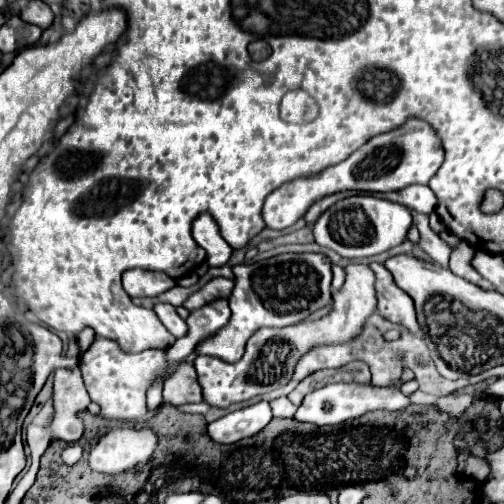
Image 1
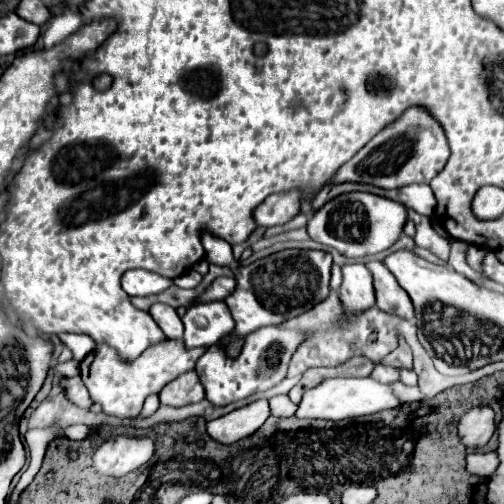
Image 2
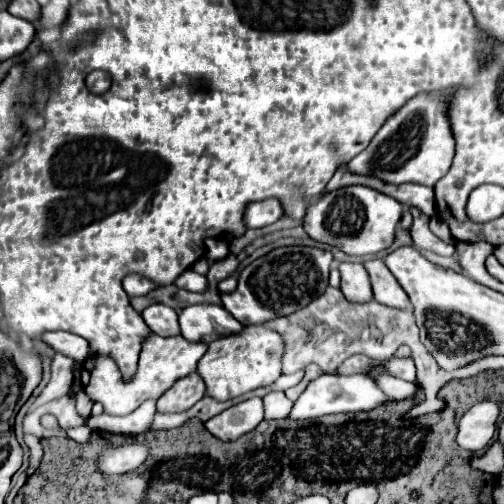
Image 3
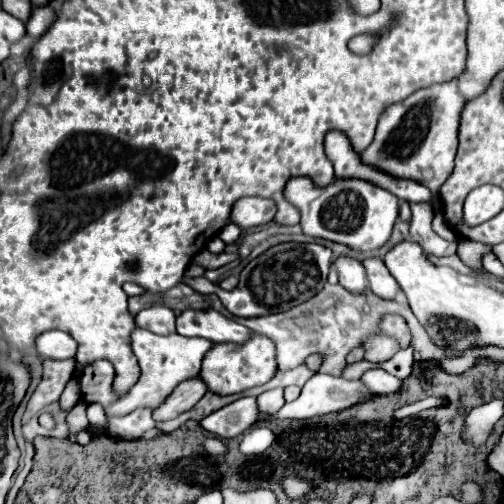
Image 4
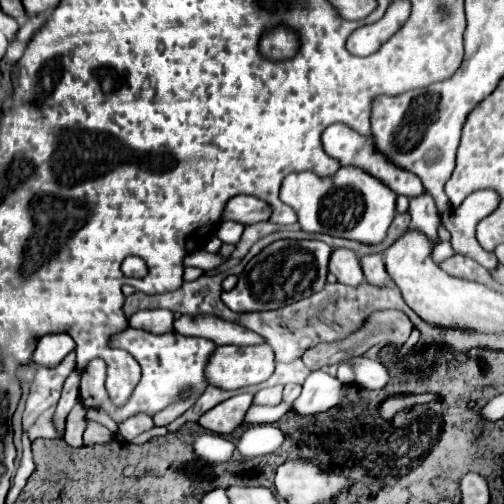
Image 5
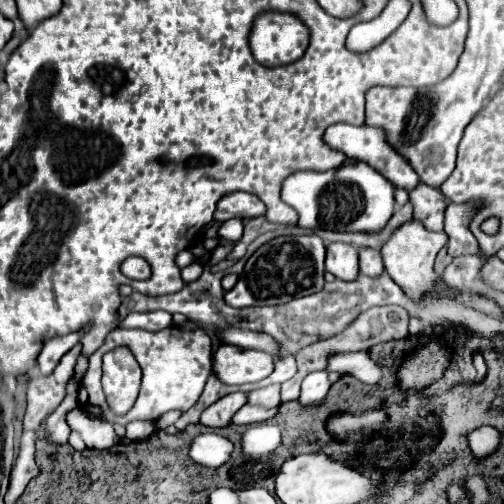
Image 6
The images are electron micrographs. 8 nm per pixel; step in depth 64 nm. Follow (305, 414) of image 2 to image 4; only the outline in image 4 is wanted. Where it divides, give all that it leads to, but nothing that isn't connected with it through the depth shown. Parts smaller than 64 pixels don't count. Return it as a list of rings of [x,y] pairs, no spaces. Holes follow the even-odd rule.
[[[316,372],[304,384],[302,394],[276,412],[276,418],[312,418],[318,414],[344,410],[372,396],[374,392],[360,384],[360,380],[344,380]]]

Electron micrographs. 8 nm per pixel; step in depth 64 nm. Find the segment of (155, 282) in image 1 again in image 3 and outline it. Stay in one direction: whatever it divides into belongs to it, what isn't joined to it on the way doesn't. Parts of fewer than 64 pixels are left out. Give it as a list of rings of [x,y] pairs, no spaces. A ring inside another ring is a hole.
[[[126,276],[124,282],[122,282],[122,286],[124,286],[124,290],[126,290],[128,296],[144,296],[150,290],[156,288],[154,282],[146,280],[146,278],[140,278],[140,276]]]

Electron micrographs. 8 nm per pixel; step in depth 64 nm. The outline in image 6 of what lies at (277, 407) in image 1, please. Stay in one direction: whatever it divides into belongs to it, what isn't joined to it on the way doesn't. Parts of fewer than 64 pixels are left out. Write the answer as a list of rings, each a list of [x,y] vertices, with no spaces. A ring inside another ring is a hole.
[[[270,384],[270,386],[264,386],[264,388],[252,390],[248,394],[248,404],[276,408],[280,404],[280,386],[278,384]]]

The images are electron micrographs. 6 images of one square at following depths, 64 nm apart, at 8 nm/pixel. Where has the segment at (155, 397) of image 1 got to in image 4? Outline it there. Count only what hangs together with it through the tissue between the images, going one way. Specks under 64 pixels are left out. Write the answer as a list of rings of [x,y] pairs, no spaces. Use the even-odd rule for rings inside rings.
[[[138,408],[124,418],[112,418],[108,424],[108,430],[106,428],[102,428],[102,430],[108,432],[112,438],[118,436],[122,440],[136,440],[136,438],[140,438],[142,432],[146,432],[154,426],[156,426],[156,422],[152,420],[152,410]]]

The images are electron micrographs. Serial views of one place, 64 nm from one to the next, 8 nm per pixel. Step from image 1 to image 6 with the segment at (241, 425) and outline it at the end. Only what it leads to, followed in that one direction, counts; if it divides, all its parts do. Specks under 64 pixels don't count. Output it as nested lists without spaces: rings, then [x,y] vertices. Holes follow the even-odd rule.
[[[232,392],[226,394],[224,398],[220,398],[218,402],[214,402],[212,406],[208,406],[202,412],[200,422],[204,426],[212,426],[212,428],[224,428],[230,424],[232,416],[246,404],[246,394],[244,392]]]

